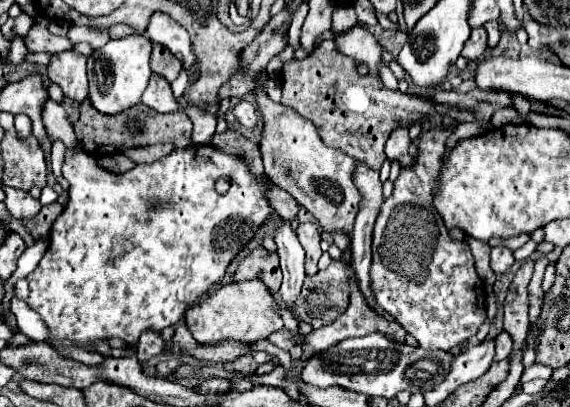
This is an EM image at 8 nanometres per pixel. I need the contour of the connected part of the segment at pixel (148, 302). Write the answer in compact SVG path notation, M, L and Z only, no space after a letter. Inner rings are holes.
M49 100L45 104L43 124L51 140L59 138L67 146L63 176L71 188L69 202L51 228L49 248L37 268L27 276L31 290L27 306L41 316L55 340L71 340L87 350L89 342L119 336L135 346L145 330L159 332L175 326L211 286L223 280L227 266L253 240L253 234L269 218L277 216L265 196L271 178L265 174L255 176L249 160L239 154L227 154L213 144L193 144L177 148L153 164L137 164L133 170L117 174L101 168L93 156L79 148L65 110L57 102ZM219 178L229 178L229 190L225 194L215 190Z

